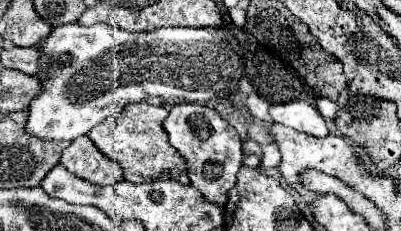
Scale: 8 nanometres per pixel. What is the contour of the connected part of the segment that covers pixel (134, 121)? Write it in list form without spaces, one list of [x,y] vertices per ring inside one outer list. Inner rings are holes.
[[[145,102],[129,104],[129,108],[125,108],[125,112],[117,114],[111,120],[105,120],[97,128],[93,128],[87,136],[93,140],[93,144],[105,156],[109,156],[121,164],[125,180],[129,180],[129,182],[139,184],[139,182],[159,180],[159,178],[171,178],[171,180],[177,178],[179,182],[189,184],[185,160],[169,144],[167,132],[163,130],[165,118],[167,118],[165,106],[151,106]]]

